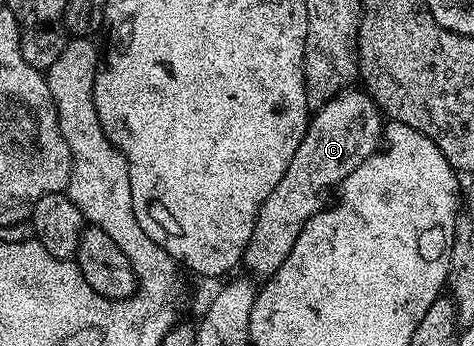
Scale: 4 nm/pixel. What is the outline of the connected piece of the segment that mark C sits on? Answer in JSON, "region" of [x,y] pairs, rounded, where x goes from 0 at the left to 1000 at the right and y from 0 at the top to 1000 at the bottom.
{"region":[[[749,249],[734,251],[700,289],[686,292],[675,312],[662,315],[660,332],[650,344],[643,387],[635,399],[635,422],[627,422],[627,445],[618,445],[618,468],[610,468],[601,506],[593,512],[593,526],[584,526],[584,549],[576,549],[576,561],[559,572],[559,584],[546,598],[544,618],[538,621],[538,650],[530,659],[530,685],[521,691],[511,760],[523,763],[542,795],[555,798],[553,803],[570,803],[593,769],[593,757],[601,757],[643,642],[652,642],[652,630],[660,630],[692,598],[703,558],[728,512],[745,503],[753,480],[762,480],[778,454],[802,436],[800,402],[810,402],[812,393],[810,338],[772,263],[751,254]]]}

